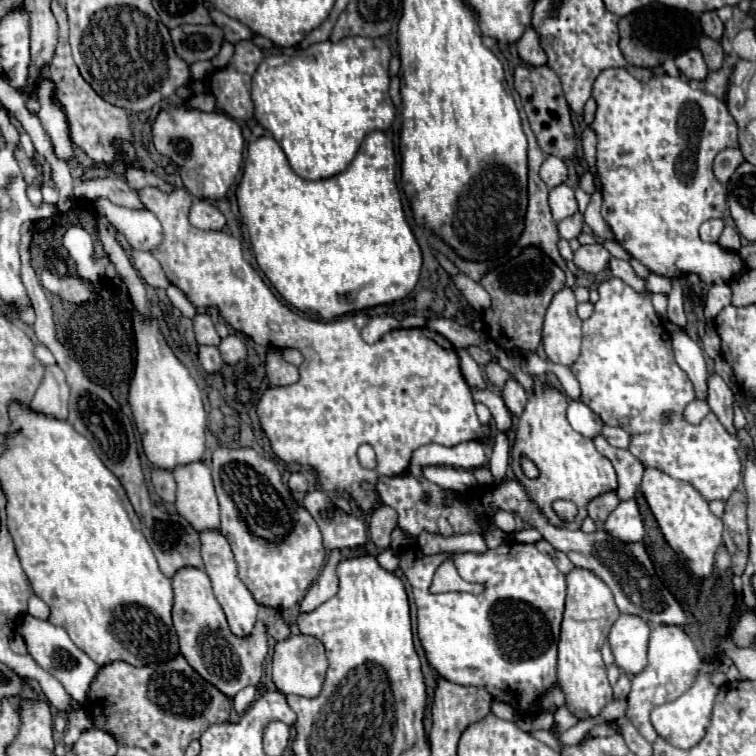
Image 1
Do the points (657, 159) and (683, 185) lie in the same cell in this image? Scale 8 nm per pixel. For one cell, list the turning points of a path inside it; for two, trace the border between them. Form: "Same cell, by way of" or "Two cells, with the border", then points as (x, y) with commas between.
Same cell, by way of (664, 178)

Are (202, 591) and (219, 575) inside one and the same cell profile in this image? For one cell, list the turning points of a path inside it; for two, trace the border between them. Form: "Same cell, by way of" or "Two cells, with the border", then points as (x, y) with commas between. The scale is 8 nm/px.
Two cells, with the border (205, 569), (210, 579), (214, 596), (216, 596), (220, 606), (222, 606), (222, 610), (224, 610), (230, 630), (236, 635)

